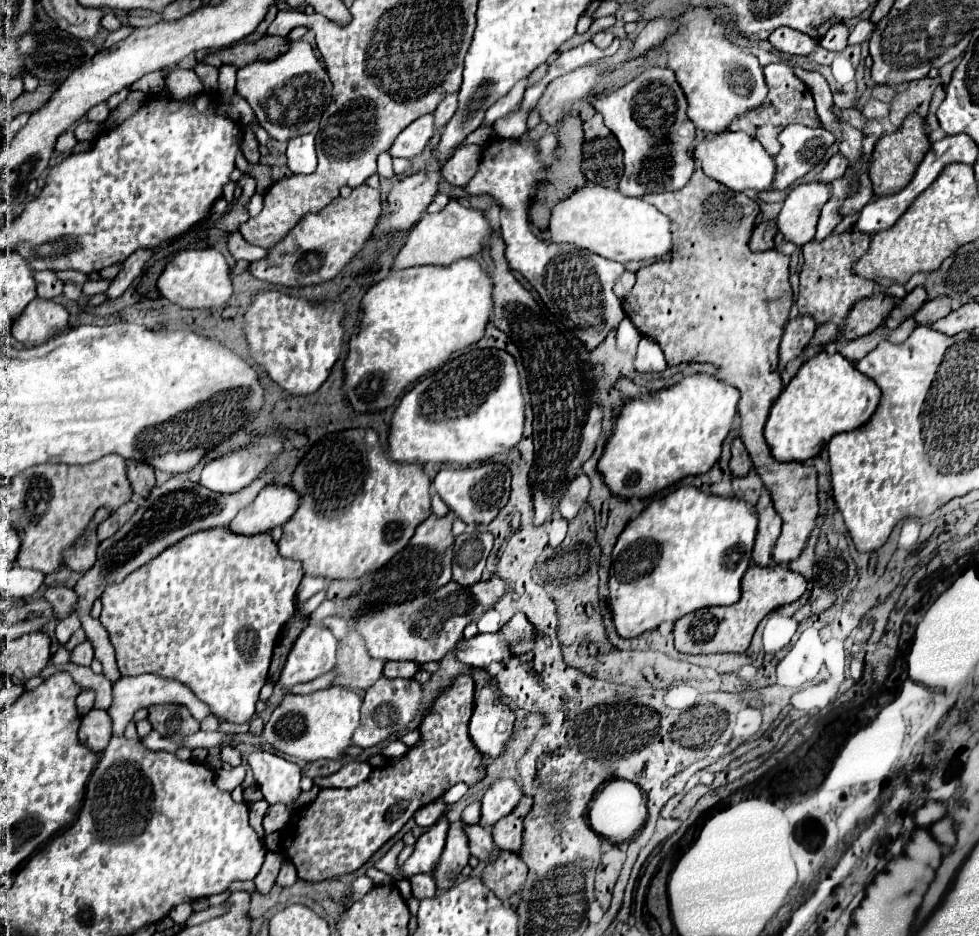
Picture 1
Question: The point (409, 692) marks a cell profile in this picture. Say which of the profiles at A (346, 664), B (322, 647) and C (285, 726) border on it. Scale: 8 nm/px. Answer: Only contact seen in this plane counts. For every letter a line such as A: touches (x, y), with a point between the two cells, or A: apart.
A: touches (373, 684)
B: apart
C: touches (359, 718)

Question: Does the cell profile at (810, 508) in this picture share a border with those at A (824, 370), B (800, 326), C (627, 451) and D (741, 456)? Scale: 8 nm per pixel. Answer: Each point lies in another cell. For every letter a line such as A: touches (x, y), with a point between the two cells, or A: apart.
A: touches (765, 438)
B: touches (779, 344)
C: touches (739, 394)
D: touches (747, 451)

